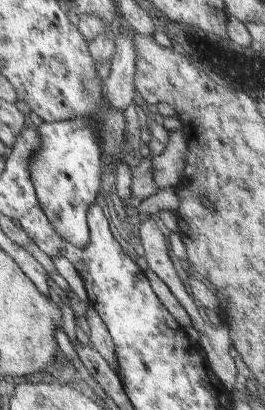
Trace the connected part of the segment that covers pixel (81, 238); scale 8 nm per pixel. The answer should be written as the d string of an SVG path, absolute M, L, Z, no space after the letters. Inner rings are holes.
M87 118L43 123L37 128L40 150L30 158L28 169L38 203L54 228L57 243L83 247L89 237L87 213L99 190L101 148L93 122Z

